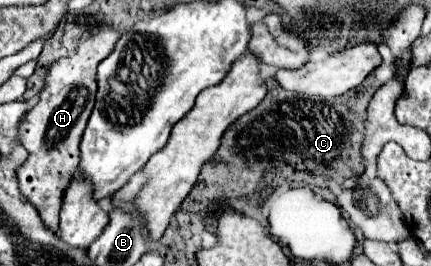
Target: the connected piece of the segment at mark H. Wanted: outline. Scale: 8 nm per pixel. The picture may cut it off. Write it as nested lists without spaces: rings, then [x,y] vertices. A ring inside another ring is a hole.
[[[104,29],[82,41],[74,55],[54,61],[48,71],[40,101],[26,113],[26,117],[20,123],[18,137],[30,153],[26,163],[16,171],[20,191],[28,197],[30,203],[36,205],[42,221],[52,231],[58,231],[58,211],[62,203],[62,193],[70,183],[70,177],[74,175],[74,169],[80,161],[78,145],[90,111],[94,107],[96,67],[102,59],[108,57],[108,53],[112,53],[118,37],[120,35],[116,31]]]

